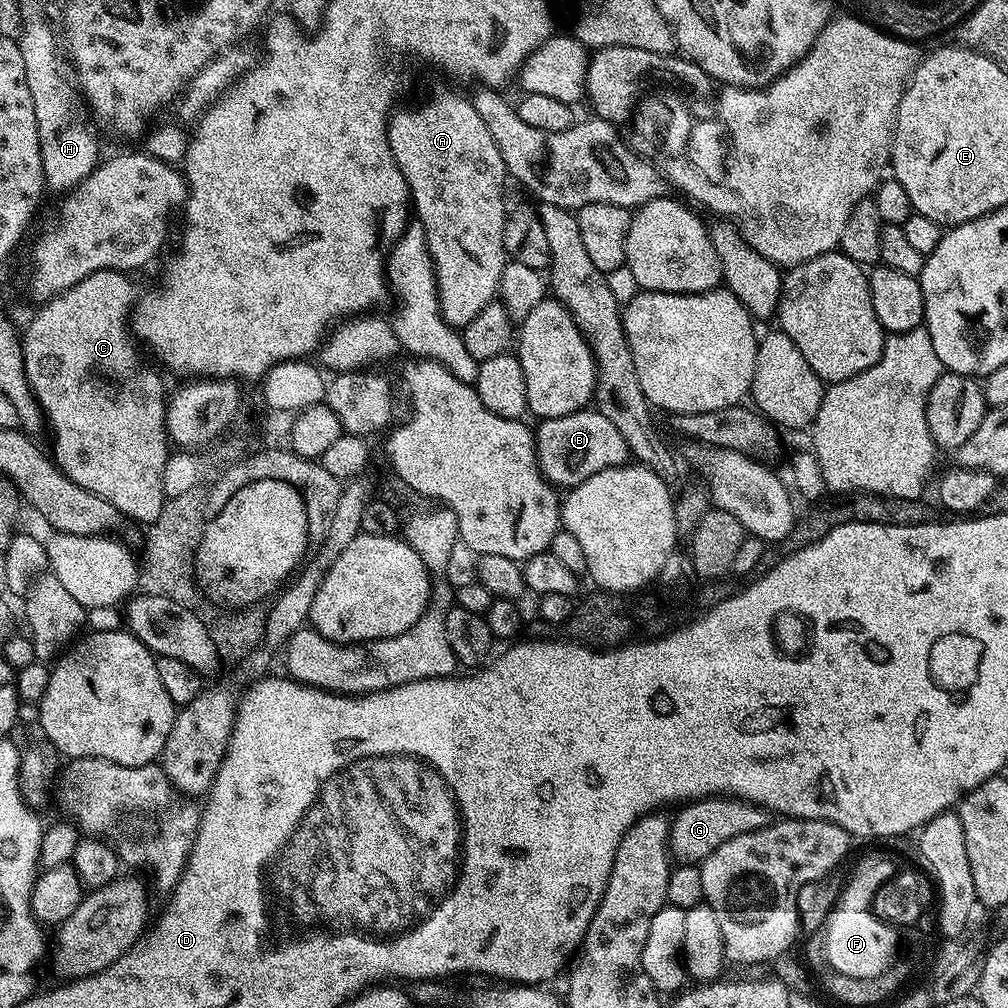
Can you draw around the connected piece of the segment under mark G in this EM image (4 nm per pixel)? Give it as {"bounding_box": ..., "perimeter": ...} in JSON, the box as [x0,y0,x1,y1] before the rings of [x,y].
{"bounding_box":[668,796,770,865],"perimeter":[[[706,796],[702,800],[685,803],[677,812],[680,813],[671,819],[668,830],[668,850],[682,864],[699,865],[710,854],[714,854],[722,842],[730,842],[730,838],[738,838],[738,834],[750,834],[770,822],[769,813],[761,805],[751,804],[749,800],[737,800],[735,796]]]}

